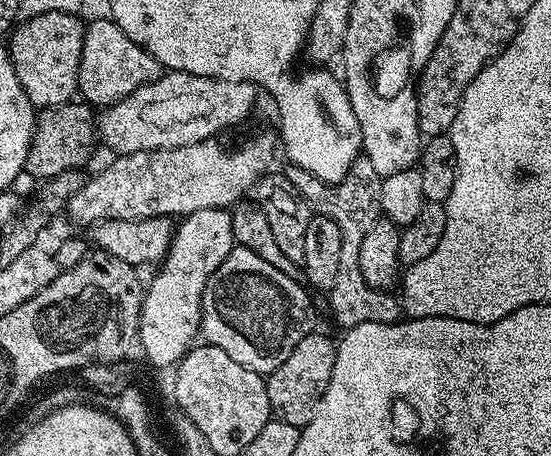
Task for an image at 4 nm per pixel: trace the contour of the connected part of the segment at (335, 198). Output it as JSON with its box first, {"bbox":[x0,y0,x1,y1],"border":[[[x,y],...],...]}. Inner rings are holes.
{"bbox":[289,159,402,329],"border":[[[368,159],[356,160],[352,171],[340,183],[323,183],[311,173],[307,175],[292,175],[289,179],[292,187],[308,204],[309,212],[317,216],[332,219],[340,230],[342,241],[342,257],[338,265],[338,278],[334,281],[332,290],[327,292],[326,299],[330,303],[333,315],[342,329],[366,325],[367,323],[394,323],[401,318],[402,303],[392,296],[391,290],[376,291],[362,277],[362,269],[358,269],[358,249],[362,245],[362,237],[381,218],[380,190],[382,180],[372,183],[372,175],[360,175],[360,171],[368,171]]]}

